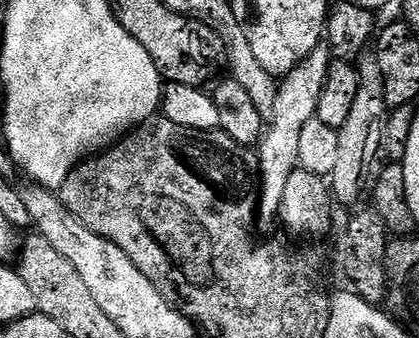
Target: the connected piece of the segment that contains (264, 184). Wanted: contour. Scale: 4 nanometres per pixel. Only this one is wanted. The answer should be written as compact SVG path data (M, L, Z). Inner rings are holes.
M320 44L290 74L281 79L276 108L269 123L268 132L263 133L261 142L256 147L258 170L260 171L260 193L258 195L257 221L270 226L279 221L284 200L284 187L288 176L299 169L298 153L300 152L300 128L308 124L318 112L320 92L324 92L324 80L328 80L328 68L332 61L329 45Z

